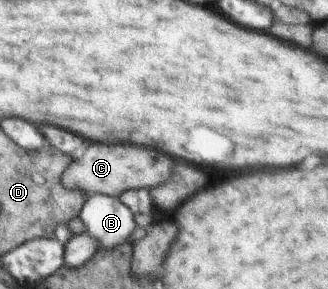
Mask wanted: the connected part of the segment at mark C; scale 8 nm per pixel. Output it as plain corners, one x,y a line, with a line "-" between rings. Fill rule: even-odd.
118,143
118,145
90,145
79,159
73,159
70,166
63,173
63,183
68,188
82,190
89,197
92,194
102,194
110,197
118,197
127,190
140,188
155,188
166,181
174,173
174,161
154,149
138,147
130,143

